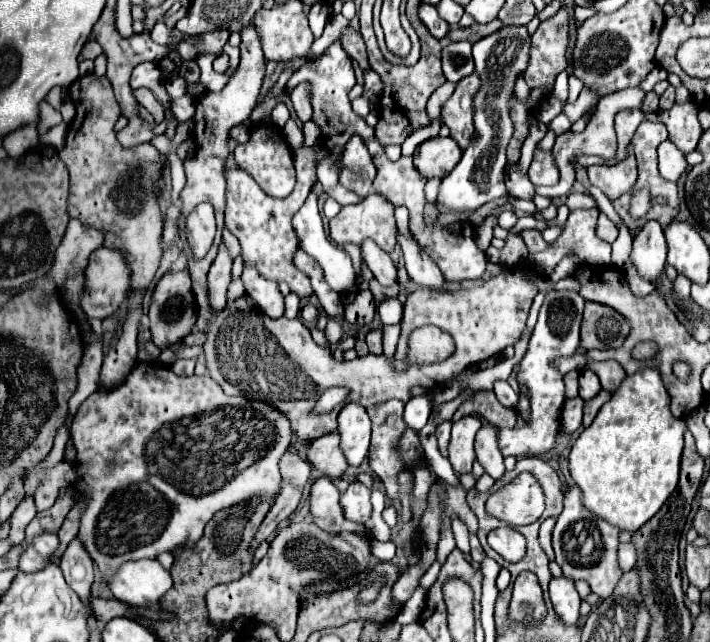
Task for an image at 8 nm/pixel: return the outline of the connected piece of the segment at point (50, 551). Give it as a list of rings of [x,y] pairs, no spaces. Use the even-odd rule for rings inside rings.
[[[43,533],[39,535],[21,555],[19,569],[23,573],[37,573],[45,569],[51,563],[51,557],[59,549],[59,539],[53,533]]]

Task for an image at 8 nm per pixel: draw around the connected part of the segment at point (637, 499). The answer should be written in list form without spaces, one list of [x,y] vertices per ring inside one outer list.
[[[645,367],[627,375],[595,421],[579,435],[569,453],[569,471],[583,489],[583,505],[619,529],[637,531],[675,491],[687,423],[675,419],[659,371]]]

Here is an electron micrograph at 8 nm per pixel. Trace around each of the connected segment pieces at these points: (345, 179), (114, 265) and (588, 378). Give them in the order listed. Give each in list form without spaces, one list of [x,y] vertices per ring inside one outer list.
[[[353,135],[345,145],[343,171],[339,175],[339,183],[361,197],[367,197],[373,189],[375,173],[375,163],[367,151],[367,145],[359,135]]]
[[[101,245],[99,249],[95,249],[89,257],[89,265],[85,269],[87,273],[87,289],[85,295],[81,299],[83,311],[89,315],[89,319],[93,321],[103,321],[105,317],[113,315],[119,311],[121,303],[127,299],[129,289],[131,289],[131,277],[129,277],[129,269],[127,269],[127,261],[123,259],[123,255],[119,255],[119,251],[109,249],[105,245]]]
[[[585,367],[581,371],[581,375],[579,375],[579,397],[589,401],[589,399],[593,399],[599,393],[599,389],[601,389],[599,377],[589,367]]]

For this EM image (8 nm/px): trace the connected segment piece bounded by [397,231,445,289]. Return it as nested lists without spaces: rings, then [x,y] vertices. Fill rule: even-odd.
[[[397,231],[397,241],[401,245],[401,251],[403,251],[403,257],[405,257],[405,269],[407,269],[409,277],[421,287],[429,287],[429,289],[443,287],[445,279],[443,279],[439,267],[419,247],[419,243],[411,237],[405,237],[401,231]]]

